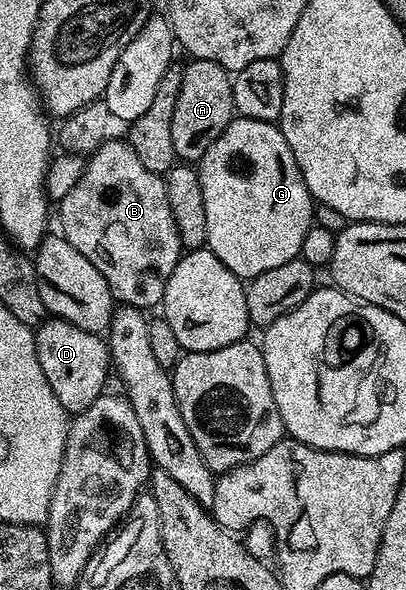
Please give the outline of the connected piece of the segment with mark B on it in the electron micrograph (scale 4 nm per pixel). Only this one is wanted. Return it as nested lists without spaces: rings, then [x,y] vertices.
[[[108,138],[98,150],[92,152],[89,159],[84,163],[81,178],[77,178],[77,186],[73,186],[73,190],[69,190],[69,194],[65,194],[65,198],[58,201],[57,208],[59,208],[58,231],[70,244],[77,246],[77,250],[81,250],[81,254],[85,254],[85,258],[89,258],[89,262],[93,262],[93,266],[97,266],[97,270],[101,270],[101,278],[105,278],[105,282],[109,282],[111,295],[115,297],[120,305],[148,310],[147,308],[153,307],[154,304],[156,307],[162,301],[165,286],[169,284],[169,274],[173,274],[173,266],[177,266],[179,257],[183,255],[185,249],[177,232],[177,222],[173,220],[173,210],[169,208],[166,179],[160,173],[145,170],[141,158],[137,158],[133,146],[127,143],[126,139]]]

